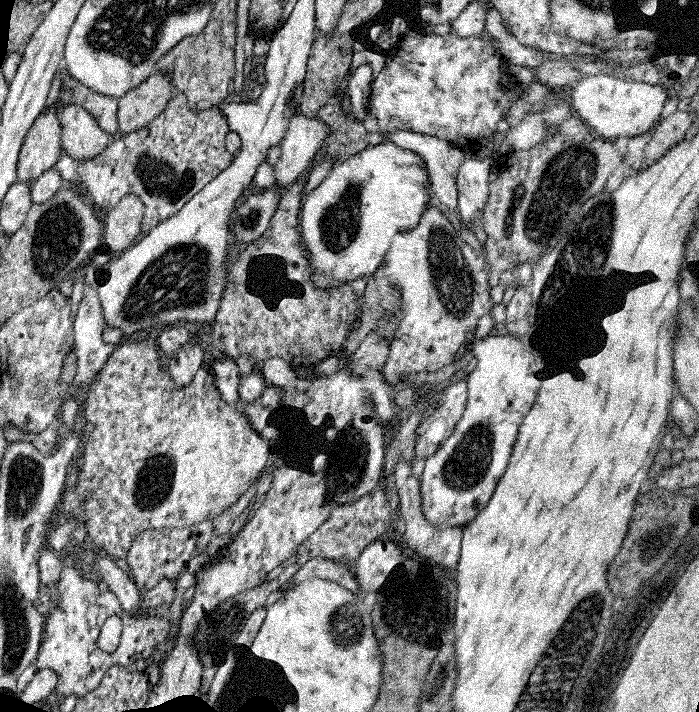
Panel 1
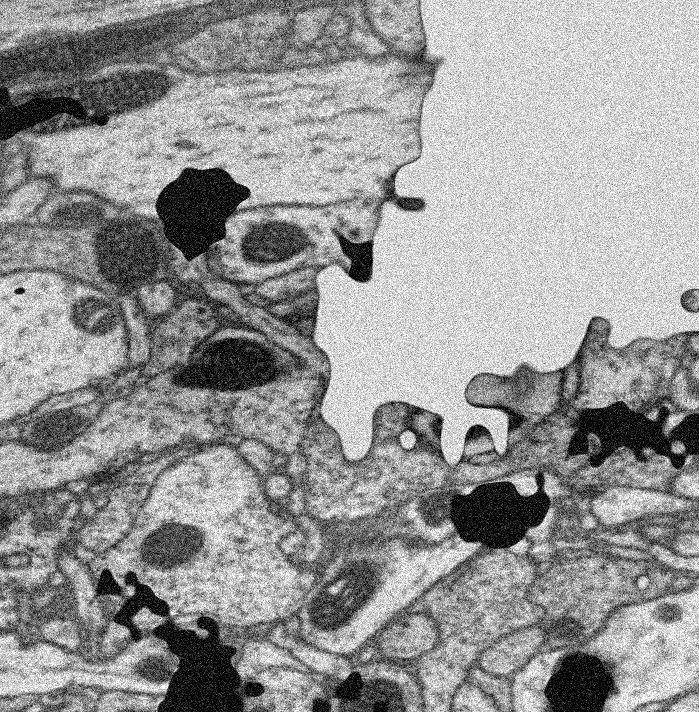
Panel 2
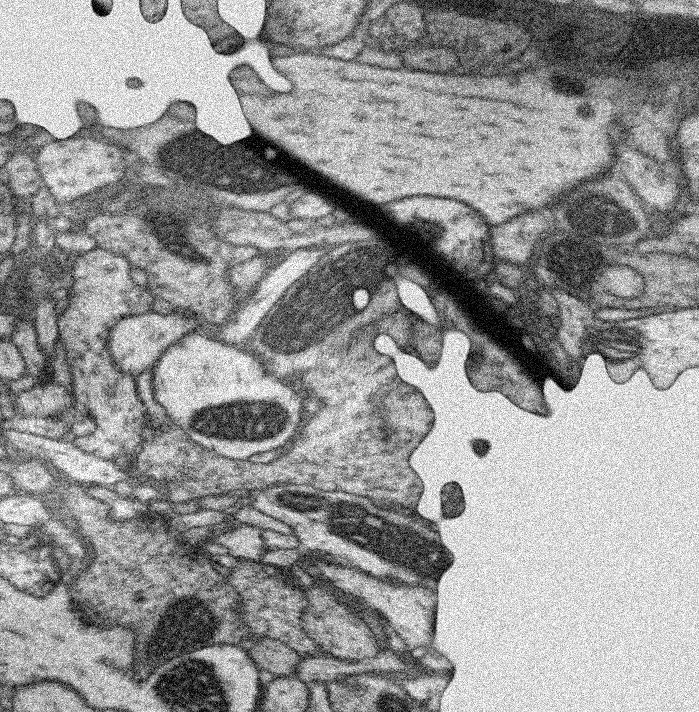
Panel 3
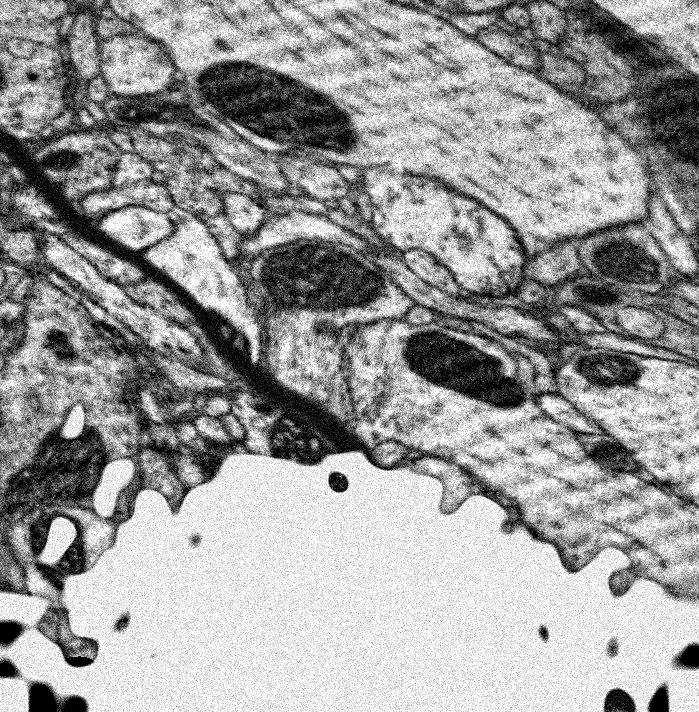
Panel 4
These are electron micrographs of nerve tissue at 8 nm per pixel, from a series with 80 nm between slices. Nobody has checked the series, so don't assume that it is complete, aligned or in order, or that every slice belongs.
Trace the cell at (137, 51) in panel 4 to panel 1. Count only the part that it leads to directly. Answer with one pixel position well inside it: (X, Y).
(615, 108)

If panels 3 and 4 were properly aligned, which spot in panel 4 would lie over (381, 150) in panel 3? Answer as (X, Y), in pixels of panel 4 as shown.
(462, 138)

